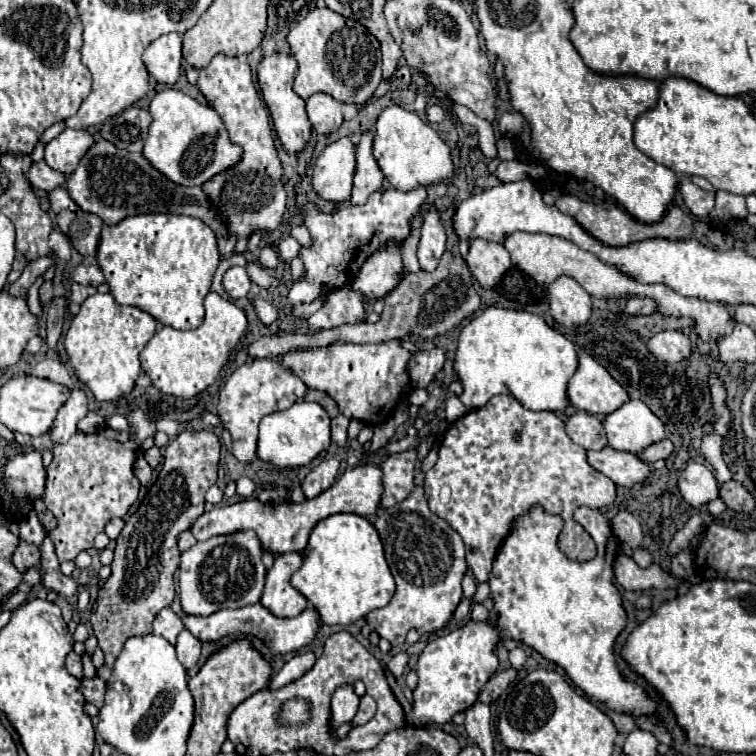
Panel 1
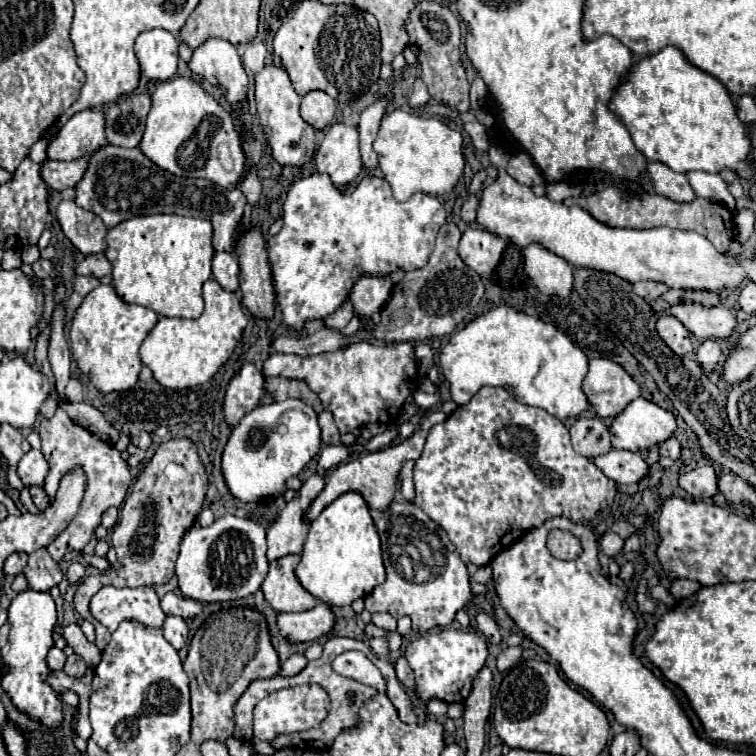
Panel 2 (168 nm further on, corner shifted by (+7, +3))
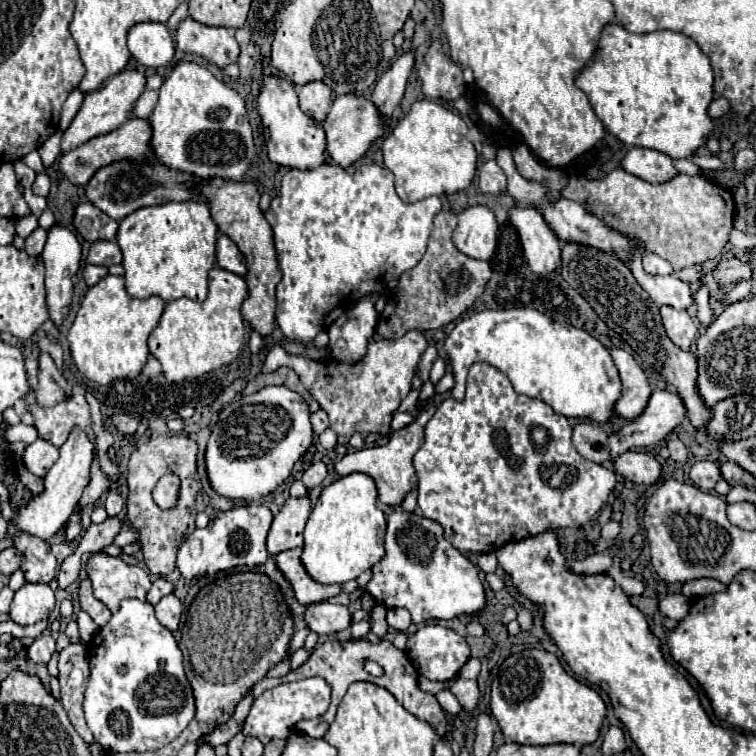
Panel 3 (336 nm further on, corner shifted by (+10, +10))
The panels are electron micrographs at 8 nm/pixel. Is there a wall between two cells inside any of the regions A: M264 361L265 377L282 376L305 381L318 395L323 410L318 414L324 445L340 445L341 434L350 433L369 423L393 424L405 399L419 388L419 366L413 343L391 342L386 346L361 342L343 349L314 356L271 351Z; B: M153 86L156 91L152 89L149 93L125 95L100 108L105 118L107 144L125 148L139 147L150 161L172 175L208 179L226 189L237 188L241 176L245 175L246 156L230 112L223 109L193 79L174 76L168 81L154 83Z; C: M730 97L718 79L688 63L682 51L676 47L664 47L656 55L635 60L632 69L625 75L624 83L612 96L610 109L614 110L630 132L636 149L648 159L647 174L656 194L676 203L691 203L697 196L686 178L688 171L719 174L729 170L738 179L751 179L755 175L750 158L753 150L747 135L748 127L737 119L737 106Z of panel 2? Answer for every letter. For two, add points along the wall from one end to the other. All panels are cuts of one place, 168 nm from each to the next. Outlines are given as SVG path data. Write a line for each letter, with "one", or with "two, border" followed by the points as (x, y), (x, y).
A: two, border (323, 410), (329, 411), (340, 434)
B: two, border (150, 92), (150, 107), (144, 123), (143, 133), (138, 143), (139, 146)
C: two, border (649, 162), (658, 161), (674, 170), (685, 173)

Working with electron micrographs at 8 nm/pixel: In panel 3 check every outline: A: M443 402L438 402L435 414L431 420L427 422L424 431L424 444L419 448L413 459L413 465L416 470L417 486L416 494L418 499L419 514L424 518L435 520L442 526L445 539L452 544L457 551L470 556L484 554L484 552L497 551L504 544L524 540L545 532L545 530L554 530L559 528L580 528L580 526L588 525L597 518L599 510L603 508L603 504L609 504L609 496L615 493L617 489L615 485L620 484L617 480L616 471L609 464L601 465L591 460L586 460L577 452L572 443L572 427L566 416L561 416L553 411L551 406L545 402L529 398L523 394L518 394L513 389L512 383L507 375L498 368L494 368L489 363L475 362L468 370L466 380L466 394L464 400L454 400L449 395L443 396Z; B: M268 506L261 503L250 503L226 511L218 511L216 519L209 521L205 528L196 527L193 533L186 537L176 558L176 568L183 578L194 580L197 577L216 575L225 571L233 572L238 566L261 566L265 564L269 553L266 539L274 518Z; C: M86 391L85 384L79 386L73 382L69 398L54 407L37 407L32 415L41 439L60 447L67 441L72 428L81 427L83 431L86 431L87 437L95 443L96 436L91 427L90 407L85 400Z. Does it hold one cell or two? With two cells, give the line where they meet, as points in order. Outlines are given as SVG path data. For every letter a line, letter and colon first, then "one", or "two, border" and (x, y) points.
A: one
B: one
C: one

